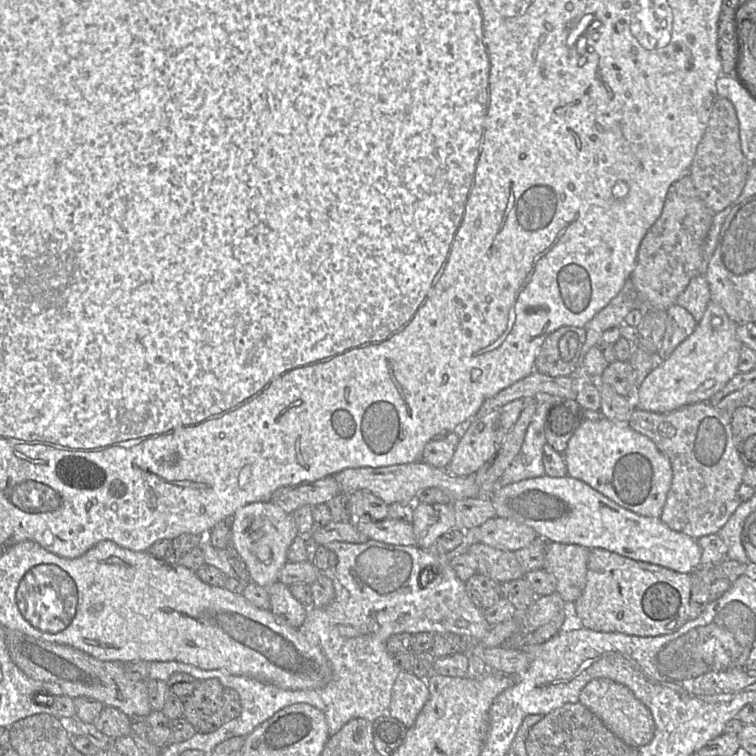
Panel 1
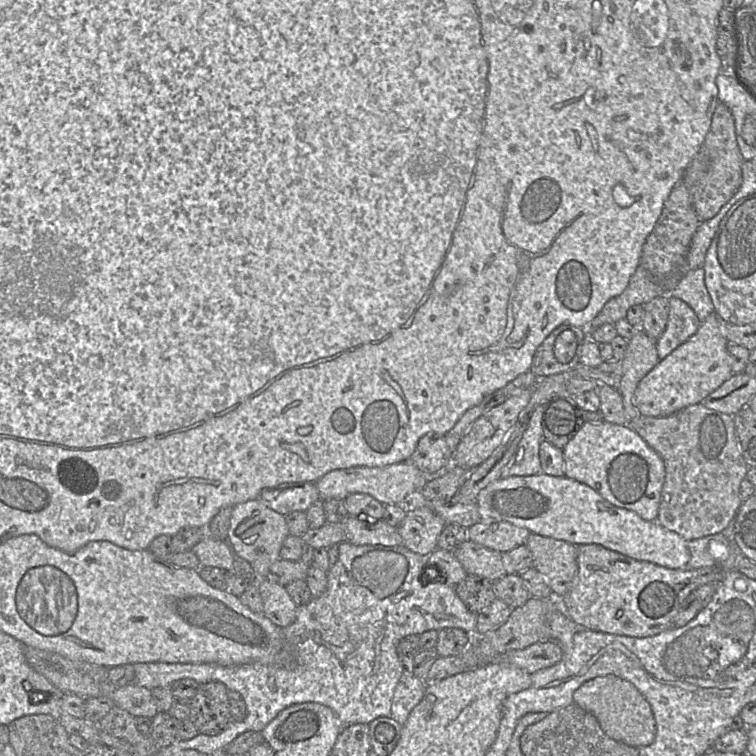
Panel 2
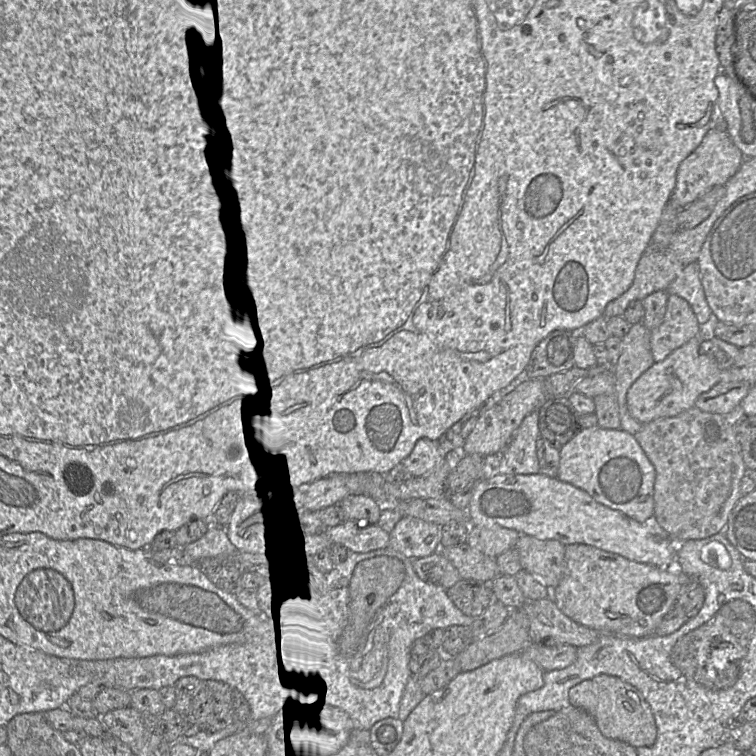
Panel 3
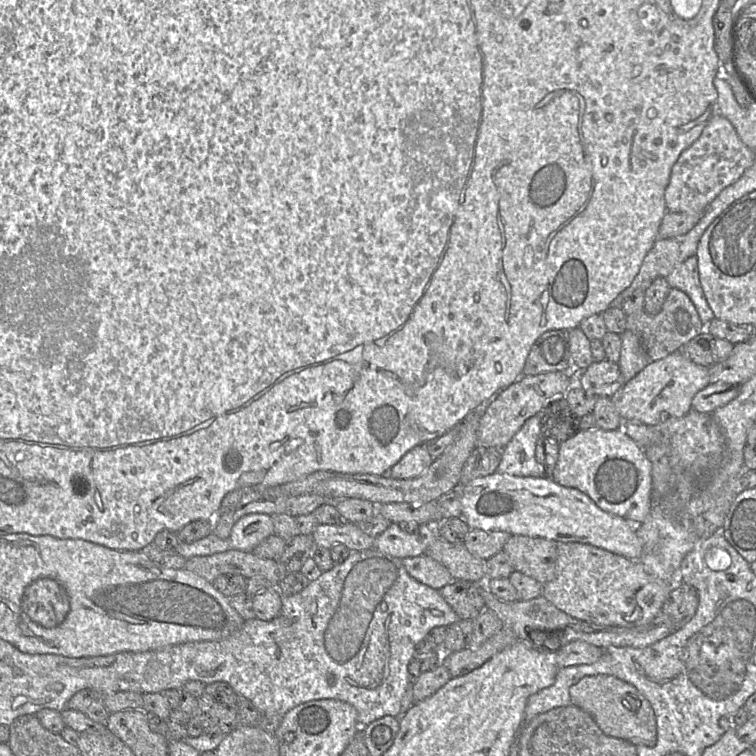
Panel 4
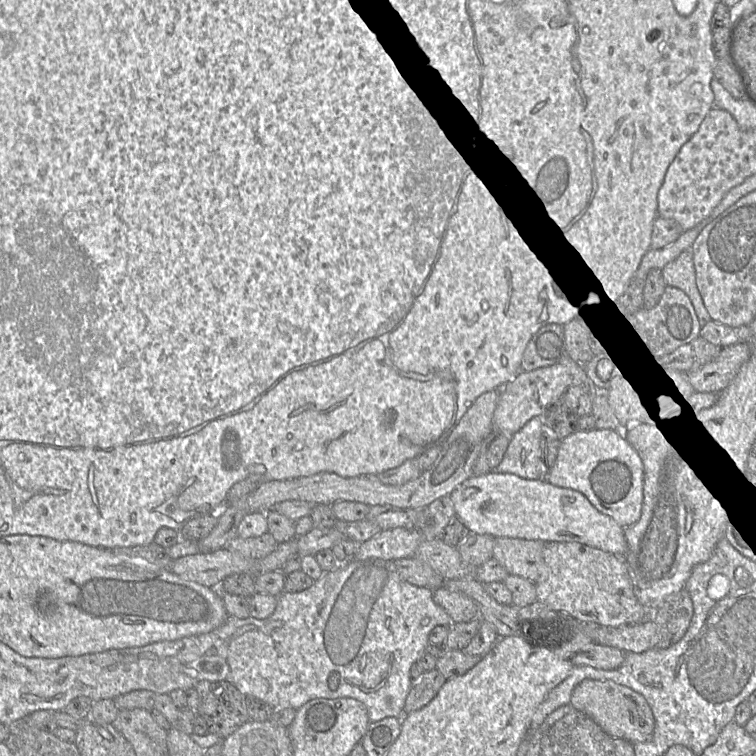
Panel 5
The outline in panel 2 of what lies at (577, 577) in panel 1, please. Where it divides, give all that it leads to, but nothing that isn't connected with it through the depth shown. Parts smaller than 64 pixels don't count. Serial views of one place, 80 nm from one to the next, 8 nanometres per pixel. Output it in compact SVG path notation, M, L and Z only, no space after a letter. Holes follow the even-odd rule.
M532 533L524 545L531 552L532 568L546 579L551 589L551 597L562 598L577 575L577 546Z

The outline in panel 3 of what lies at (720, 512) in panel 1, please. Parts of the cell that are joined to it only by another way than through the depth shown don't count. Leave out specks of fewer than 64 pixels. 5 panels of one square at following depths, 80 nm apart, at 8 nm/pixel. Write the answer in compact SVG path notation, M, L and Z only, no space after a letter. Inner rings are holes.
M693 407L677 416L643 424L634 437L655 468L653 521L676 543L724 533L729 515L742 497L741 480L748 473L731 417Z

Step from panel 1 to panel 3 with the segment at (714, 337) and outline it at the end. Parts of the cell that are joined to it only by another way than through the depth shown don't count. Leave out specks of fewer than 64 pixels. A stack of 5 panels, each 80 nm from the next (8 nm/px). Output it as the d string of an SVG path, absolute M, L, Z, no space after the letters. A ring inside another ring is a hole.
M708 329L674 350L664 360L655 362L629 388L626 396L630 415L641 424L677 416L695 406L697 398L723 379L723 372L713 358L699 352L700 344L714 336Z

